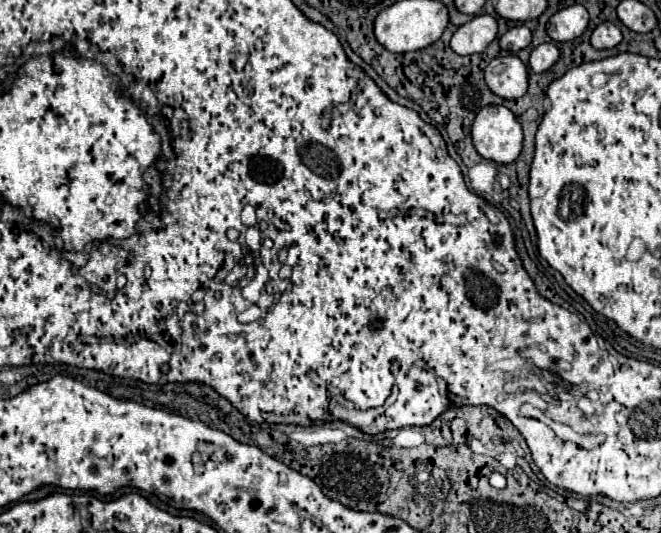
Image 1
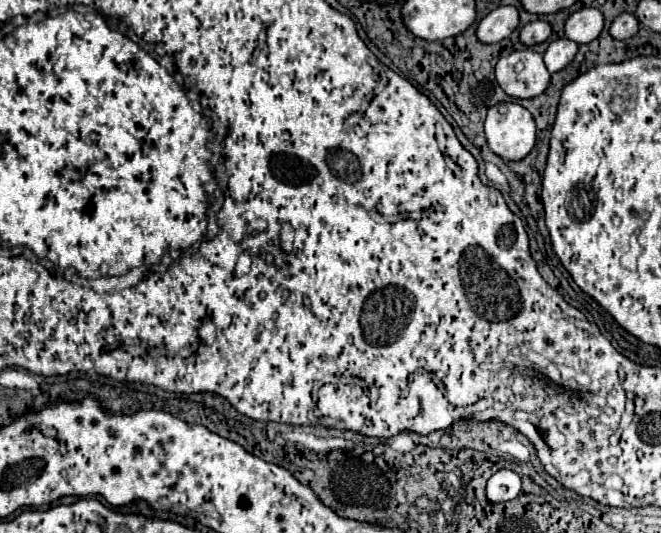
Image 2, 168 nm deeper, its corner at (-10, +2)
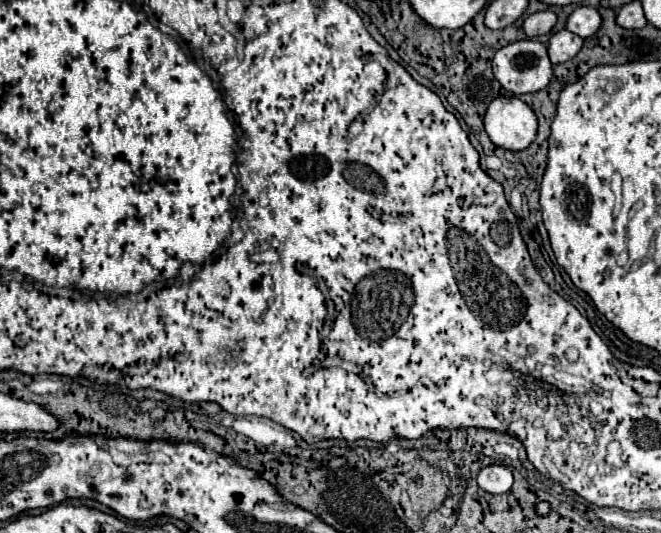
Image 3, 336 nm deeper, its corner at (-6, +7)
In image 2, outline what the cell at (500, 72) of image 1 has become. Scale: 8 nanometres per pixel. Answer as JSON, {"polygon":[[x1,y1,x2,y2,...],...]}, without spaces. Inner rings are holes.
{"polygon":[[532,49,514,51,496,63,496,81,506,91,506,95,516,99,530,99,540,93,550,83,550,73,544,67,542,55,532,53]]}

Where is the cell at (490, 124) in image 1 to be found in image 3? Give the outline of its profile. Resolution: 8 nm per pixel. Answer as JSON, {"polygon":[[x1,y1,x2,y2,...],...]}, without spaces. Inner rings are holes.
{"polygon":[[500,96,488,106,484,126,496,146,516,152,534,142,538,120,532,108,520,98]]}

